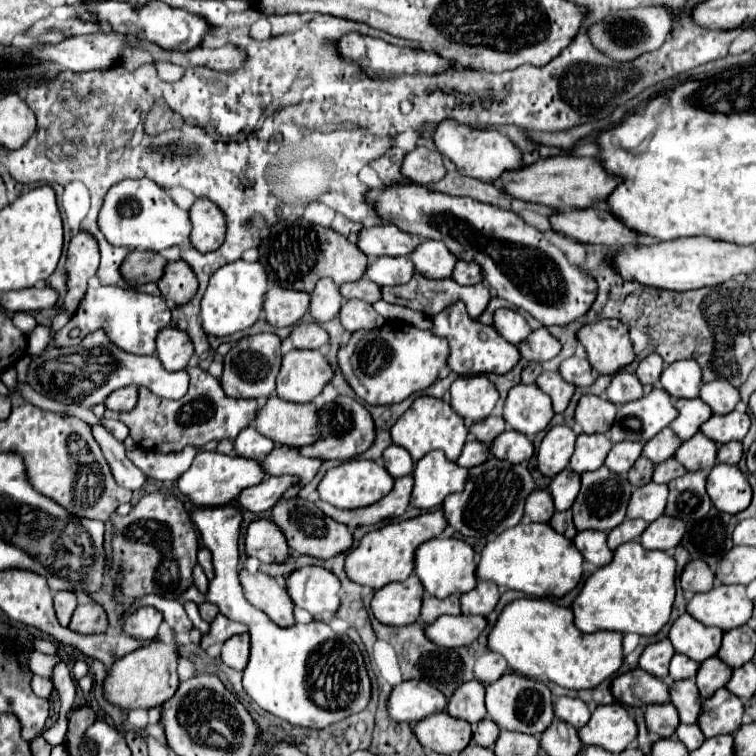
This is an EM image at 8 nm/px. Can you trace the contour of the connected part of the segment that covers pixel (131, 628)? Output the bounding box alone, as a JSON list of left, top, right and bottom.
[123,607,163,641]

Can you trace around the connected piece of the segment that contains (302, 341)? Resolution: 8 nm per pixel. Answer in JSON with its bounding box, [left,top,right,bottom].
[287,321,329,349]

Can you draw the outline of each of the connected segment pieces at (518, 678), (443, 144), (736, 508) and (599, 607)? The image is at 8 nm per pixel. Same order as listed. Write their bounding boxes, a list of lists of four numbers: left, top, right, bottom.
[[485,673,553,737],[431,121,523,183],[707,463,751,513],[573,541,675,635]]

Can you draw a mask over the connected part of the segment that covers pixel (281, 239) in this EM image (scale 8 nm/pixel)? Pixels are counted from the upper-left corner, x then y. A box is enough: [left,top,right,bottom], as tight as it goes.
[259,219,367,293]

